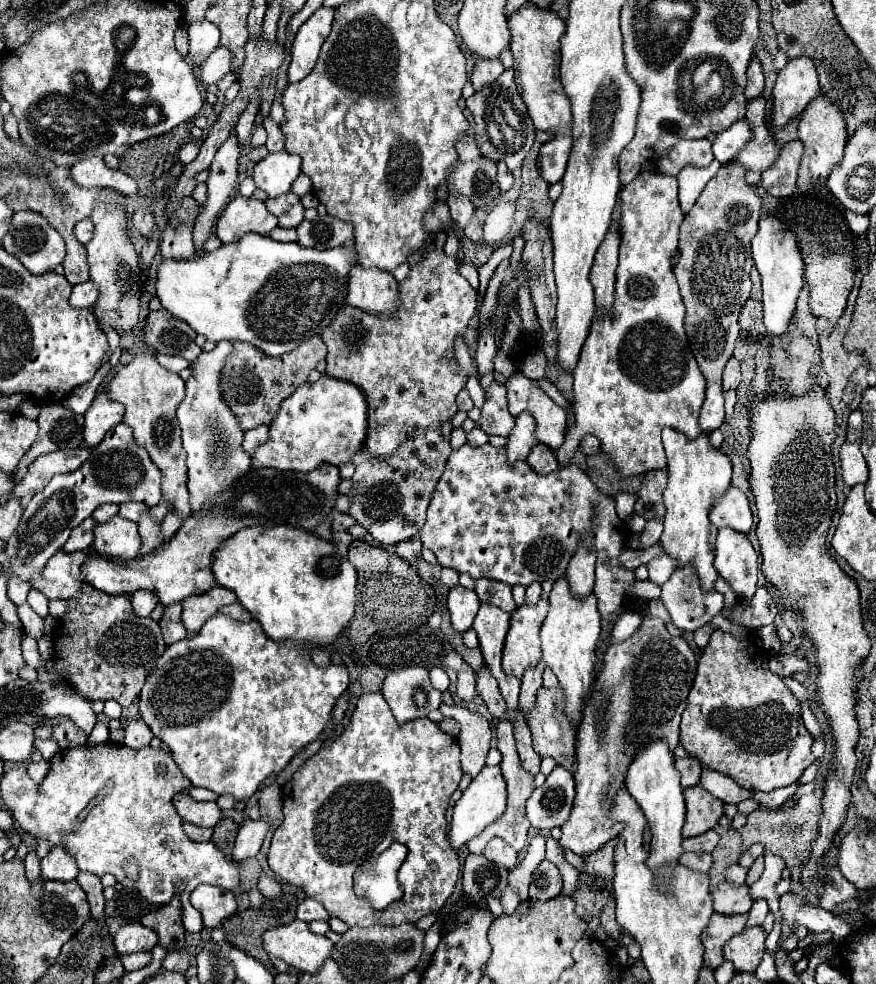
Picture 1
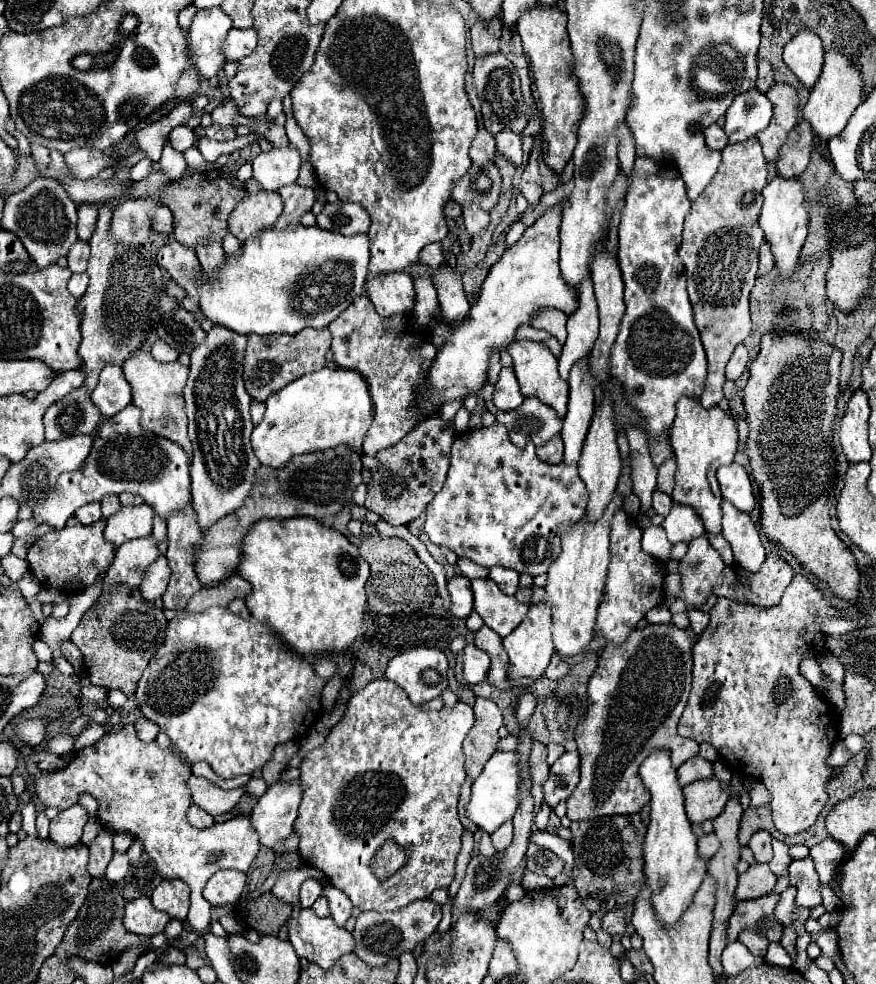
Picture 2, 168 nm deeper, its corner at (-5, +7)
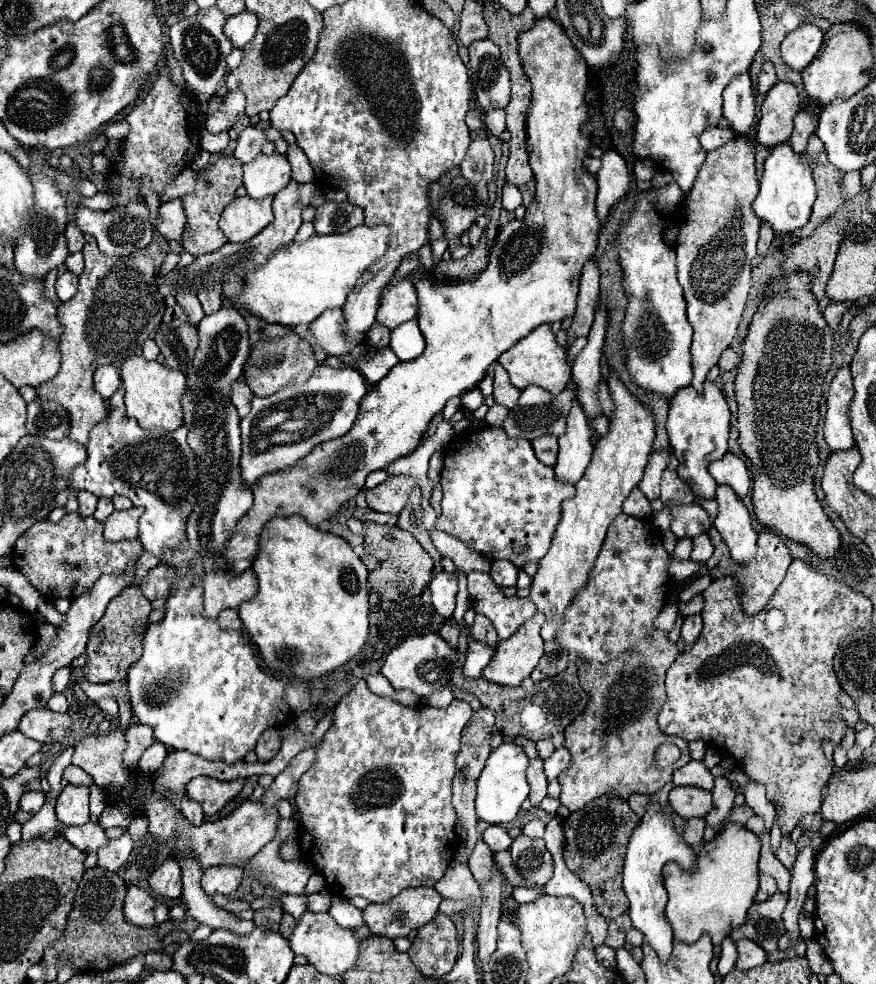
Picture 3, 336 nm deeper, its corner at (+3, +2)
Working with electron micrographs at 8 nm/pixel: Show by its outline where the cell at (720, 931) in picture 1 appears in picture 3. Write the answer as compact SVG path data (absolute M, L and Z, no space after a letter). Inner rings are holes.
M775 892L763 904L753 904L747 912L747 920L743 926L735 926L729 934L733 942L741 938L749 938L759 944L765 952L777 950L777 938L785 934L781 912L787 904L787 896Z

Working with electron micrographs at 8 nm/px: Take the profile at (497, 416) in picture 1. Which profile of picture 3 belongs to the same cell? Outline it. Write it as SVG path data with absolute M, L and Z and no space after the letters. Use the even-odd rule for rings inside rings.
M495 364L495 382L493 382L493 398L495 398L495 402L505 406L505 408L513 408L517 404L519 394L521 392L515 386L511 386L507 370L503 370L501 364Z

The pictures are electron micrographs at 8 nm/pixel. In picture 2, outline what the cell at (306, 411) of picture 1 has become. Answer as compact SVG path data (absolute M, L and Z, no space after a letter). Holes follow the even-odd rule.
M329 369L307 373L265 401L263 421L253 429L251 443L261 465L283 467L293 455L325 451L341 443L361 449L363 437L373 421L373 401L367 381L351 369Z

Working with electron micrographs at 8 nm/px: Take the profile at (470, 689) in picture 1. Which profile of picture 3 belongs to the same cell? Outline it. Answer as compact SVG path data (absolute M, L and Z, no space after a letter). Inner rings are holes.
M471 642L467 656L465 656L465 664L463 664L463 676L469 680L479 680L481 678L481 670L489 664L491 656L493 656L493 648L487 648L485 644L477 644Z

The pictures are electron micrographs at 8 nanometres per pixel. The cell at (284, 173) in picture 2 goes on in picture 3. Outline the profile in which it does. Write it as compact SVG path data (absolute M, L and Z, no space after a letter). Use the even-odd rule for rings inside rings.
M259 154L243 166L243 184L251 198L275 196L291 180L291 166L281 154Z

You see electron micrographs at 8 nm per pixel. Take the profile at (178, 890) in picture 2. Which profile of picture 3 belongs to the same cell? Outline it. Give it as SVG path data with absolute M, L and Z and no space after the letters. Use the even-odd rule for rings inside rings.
M165 860L149 878L149 888L157 898L181 898L181 868L175 860Z

